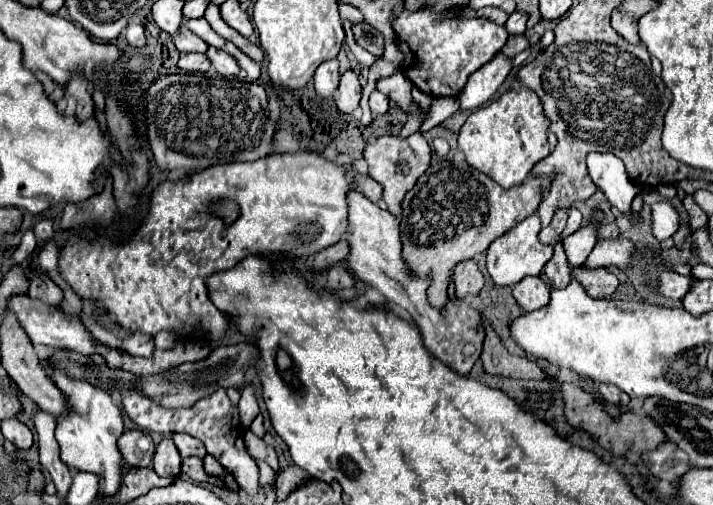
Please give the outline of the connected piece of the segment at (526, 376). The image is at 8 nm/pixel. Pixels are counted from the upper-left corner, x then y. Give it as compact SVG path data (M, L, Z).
M482 316L482 326L484 326L486 336L484 336L484 348L482 348L480 358L488 374L498 374L498 376L516 378L516 380L552 380L546 372L538 368L534 360L526 356L510 354L508 348L500 342L496 332L492 330L486 316Z

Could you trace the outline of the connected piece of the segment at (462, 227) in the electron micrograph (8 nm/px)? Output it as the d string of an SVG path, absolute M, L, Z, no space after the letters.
M446 128L440 132L444 132L444 138L452 148L446 156L434 160L418 178L416 186L408 190L402 200L400 222L404 262L412 276L430 280L428 302L436 310L444 310L444 304L448 304L446 290L452 278L452 268L474 258L476 252L484 252L492 240L534 214L540 202L540 192L550 184L550 178L526 178L524 184L506 190L486 174L468 166L464 154L454 144L454 132L448 132Z

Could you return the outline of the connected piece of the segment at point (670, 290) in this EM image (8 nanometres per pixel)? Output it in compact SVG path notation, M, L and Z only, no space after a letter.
M662 272L656 286L658 286L660 294L664 294L668 298L682 300L688 294L688 288L694 282L696 282L694 276L682 276L682 274L676 274L676 272Z

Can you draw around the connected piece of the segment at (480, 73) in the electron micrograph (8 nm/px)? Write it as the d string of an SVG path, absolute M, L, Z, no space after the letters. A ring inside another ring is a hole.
M496 54L488 64L484 64L468 78L464 90L458 94L460 108L474 110L482 106L504 82L508 72L510 72L510 58L506 58L504 54Z

